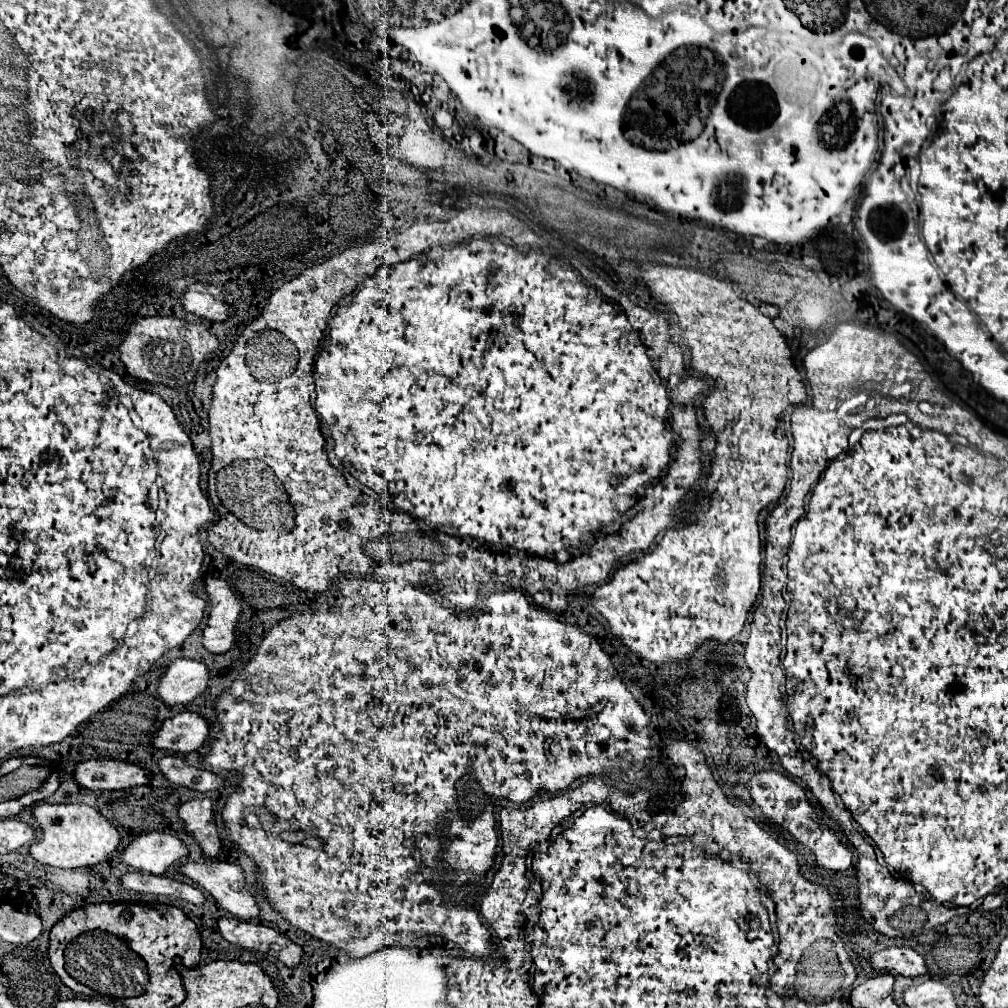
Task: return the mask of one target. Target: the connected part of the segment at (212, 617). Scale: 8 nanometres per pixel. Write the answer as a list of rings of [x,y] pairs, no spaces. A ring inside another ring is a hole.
[[[209,578],[205,582],[205,590],[209,592],[211,610],[203,630],[203,646],[217,654],[229,652],[237,640],[235,628],[241,616],[241,602],[223,578]]]

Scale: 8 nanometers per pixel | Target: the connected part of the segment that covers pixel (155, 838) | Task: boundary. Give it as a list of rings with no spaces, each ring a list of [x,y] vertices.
[[[149,832],[137,836],[121,854],[121,860],[133,868],[151,874],[165,874],[179,860],[189,856],[189,846],[177,836],[163,832]]]

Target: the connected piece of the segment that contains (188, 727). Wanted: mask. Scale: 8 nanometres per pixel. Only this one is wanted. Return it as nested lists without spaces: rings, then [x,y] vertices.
[[[181,712],[175,718],[163,722],[153,740],[153,746],[179,754],[189,754],[193,750],[199,750],[207,742],[209,734],[211,724],[203,716],[195,712]]]

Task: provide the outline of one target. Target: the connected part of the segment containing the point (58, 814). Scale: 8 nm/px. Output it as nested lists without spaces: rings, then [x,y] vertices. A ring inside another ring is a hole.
[[[39,804],[33,808],[33,816],[37,818],[43,836],[29,848],[29,852],[41,864],[57,868],[95,866],[111,858],[121,844],[119,830],[101,812],[87,804]]]

